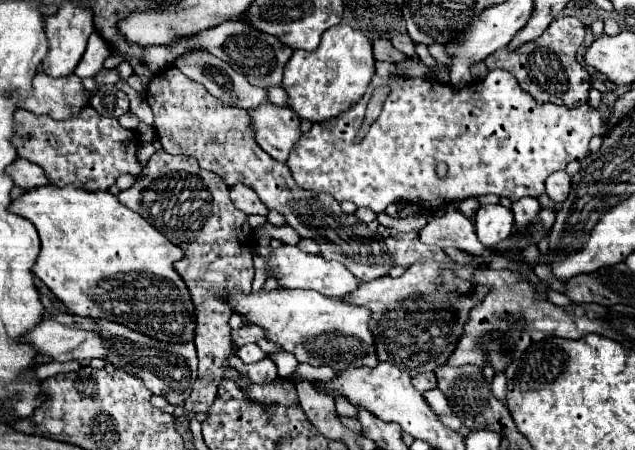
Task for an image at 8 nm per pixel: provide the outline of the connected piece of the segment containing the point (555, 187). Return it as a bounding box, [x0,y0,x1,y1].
[547,171,571,203]

